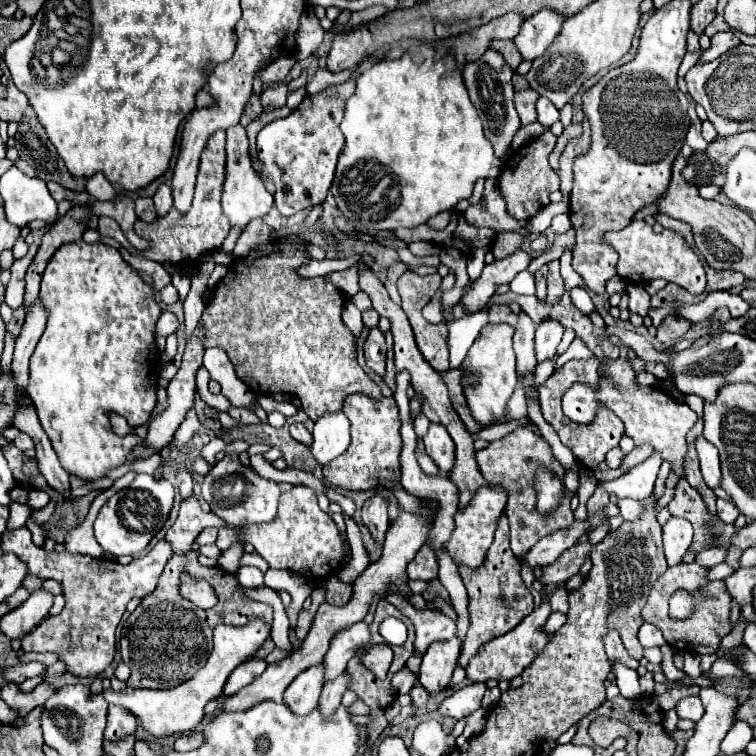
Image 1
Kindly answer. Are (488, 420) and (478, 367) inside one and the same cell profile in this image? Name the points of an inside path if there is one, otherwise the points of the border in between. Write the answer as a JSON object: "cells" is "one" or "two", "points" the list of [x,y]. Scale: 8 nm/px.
{"cells":"one","points":[[485,393]]}

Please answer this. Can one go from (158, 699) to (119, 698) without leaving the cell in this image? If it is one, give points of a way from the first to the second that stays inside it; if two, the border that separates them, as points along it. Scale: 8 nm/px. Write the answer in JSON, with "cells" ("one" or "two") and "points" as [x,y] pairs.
{"cells":"one","points":[[138,700]]}

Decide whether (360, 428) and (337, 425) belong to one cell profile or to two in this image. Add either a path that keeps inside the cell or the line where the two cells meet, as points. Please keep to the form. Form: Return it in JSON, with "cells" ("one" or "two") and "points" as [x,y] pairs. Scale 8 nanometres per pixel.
{"cells":"two","points":[[322,465],[331,463],[331,460],[343,454],[349,447],[351,441],[350,422],[342,411]]}

